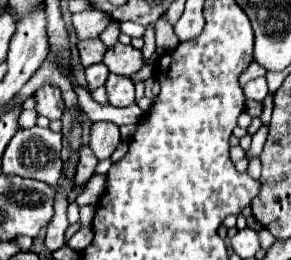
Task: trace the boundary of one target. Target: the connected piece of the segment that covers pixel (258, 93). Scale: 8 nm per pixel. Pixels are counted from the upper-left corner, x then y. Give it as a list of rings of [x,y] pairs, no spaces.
[[[257,77],[257,79],[251,79],[247,85],[245,85],[245,97],[249,99],[257,99],[257,101],[263,101],[267,97],[267,81],[265,77]]]

